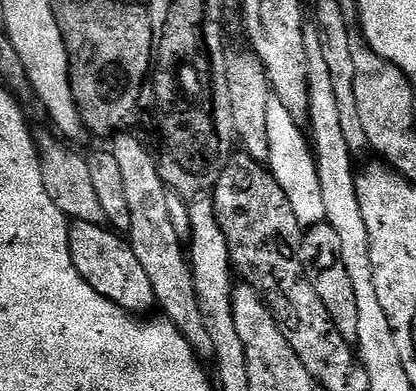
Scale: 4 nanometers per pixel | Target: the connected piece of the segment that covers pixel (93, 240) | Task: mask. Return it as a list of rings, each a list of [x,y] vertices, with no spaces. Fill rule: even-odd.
[[[70,221],[69,226],[68,247],[72,263],[92,291],[104,295],[104,299],[131,315],[146,315],[142,313],[155,308],[152,279],[148,279],[140,259],[136,259],[136,251],[132,251],[125,236],[119,235],[113,228],[96,223]]]

